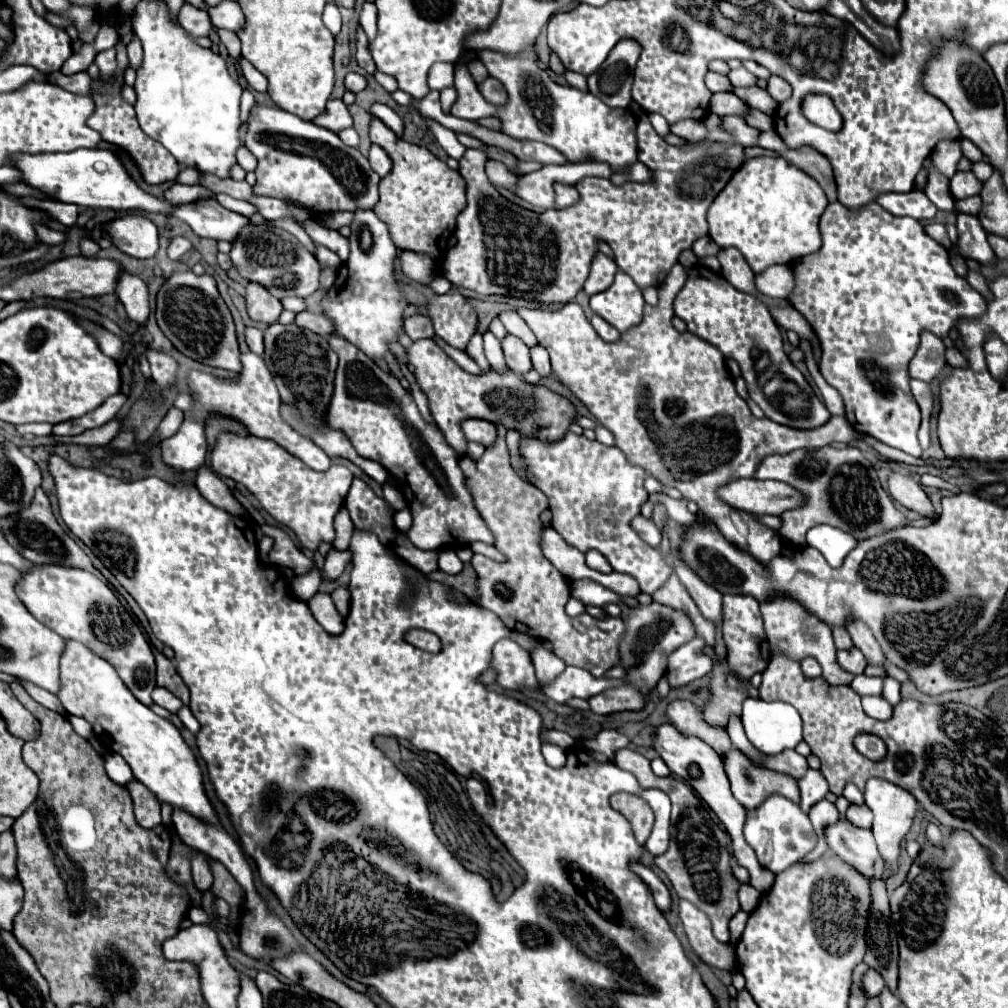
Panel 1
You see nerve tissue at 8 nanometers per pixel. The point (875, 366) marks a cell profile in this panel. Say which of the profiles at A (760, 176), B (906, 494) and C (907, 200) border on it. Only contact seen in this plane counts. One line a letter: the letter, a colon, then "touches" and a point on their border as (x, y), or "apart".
A: touches (820, 237)
B: apart
C: touches (897, 215)

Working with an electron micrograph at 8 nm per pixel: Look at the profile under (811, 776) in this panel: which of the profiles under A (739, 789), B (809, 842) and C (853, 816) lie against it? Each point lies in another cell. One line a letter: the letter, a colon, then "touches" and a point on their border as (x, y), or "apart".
A: touches (799, 791)
B: touches (803, 809)
C: apart

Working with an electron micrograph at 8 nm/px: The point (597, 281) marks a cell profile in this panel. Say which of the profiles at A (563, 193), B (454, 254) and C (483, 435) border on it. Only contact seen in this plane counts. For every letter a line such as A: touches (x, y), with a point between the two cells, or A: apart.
A: apart
B: touches (588, 272)
C: apart

